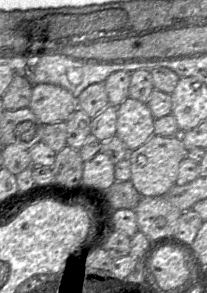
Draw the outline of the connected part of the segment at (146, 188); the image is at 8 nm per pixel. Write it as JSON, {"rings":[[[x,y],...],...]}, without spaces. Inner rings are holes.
{"rings":[[[153,135],[145,145],[131,153],[129,159],[132,164],[131,182],[144,197],[158,198],[168,194],[176,184],[179,166],[188,156],[188,152],[180,136]]]}

